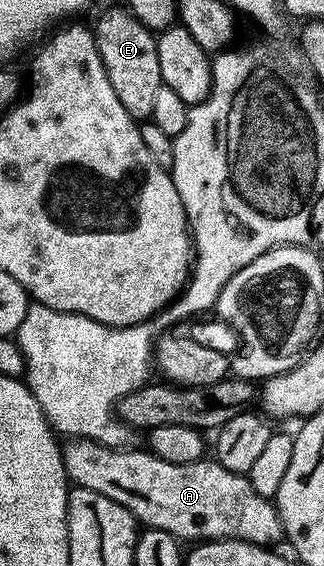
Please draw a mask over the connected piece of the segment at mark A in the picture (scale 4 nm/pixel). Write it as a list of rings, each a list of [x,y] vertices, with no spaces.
[[[70,437],[63,446],[66,475],[70,483],[105,494],[108,498],[129,494],[129,498],[127,497],[129,511],[137,517],[140,523],[155,530],[166,530],[168,534],[174,534],[178,540],[234,538],[240,542],[250,542],[256,546],[270,548],[276,547],[277,541],[282,541],[281,517],[274,499],[259,496],[259,492],[255,492],[255,488],[251,488],[246,475],[231,472],[220,466],[216,460],[169,463],[148,449],[129,449],[104,446],[103,443],[93,442],[89,438]]]

